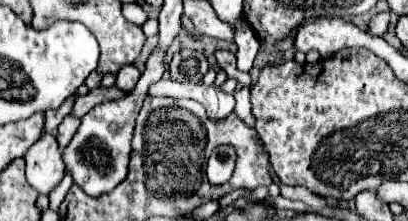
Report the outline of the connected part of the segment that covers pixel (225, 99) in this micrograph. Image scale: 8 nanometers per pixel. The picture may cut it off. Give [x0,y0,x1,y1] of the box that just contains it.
[149,80,235,120]

